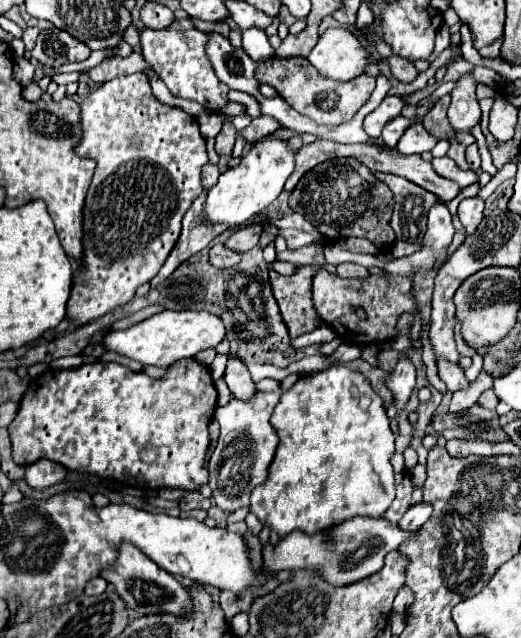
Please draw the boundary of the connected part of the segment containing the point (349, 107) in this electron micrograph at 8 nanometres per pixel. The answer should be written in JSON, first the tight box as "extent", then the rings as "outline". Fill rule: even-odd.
{"extent":[256,58,376,124],"outline":[[[268,58],[258,62],[260,68],[256,70],[256,77],[261,83],[270,84],[276,92],[300,114],[314,118],[318,124],[342,124],[350,120],[370,98],[376,78],[362,74],[362,78],[354,78],[350,82],[338,82],[332,78],[324,78],[306,58]]]}

